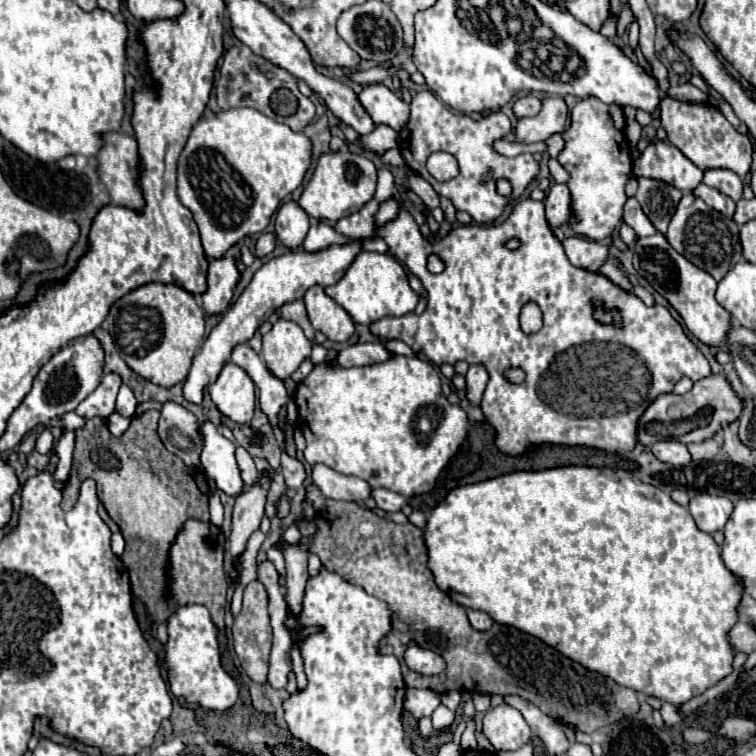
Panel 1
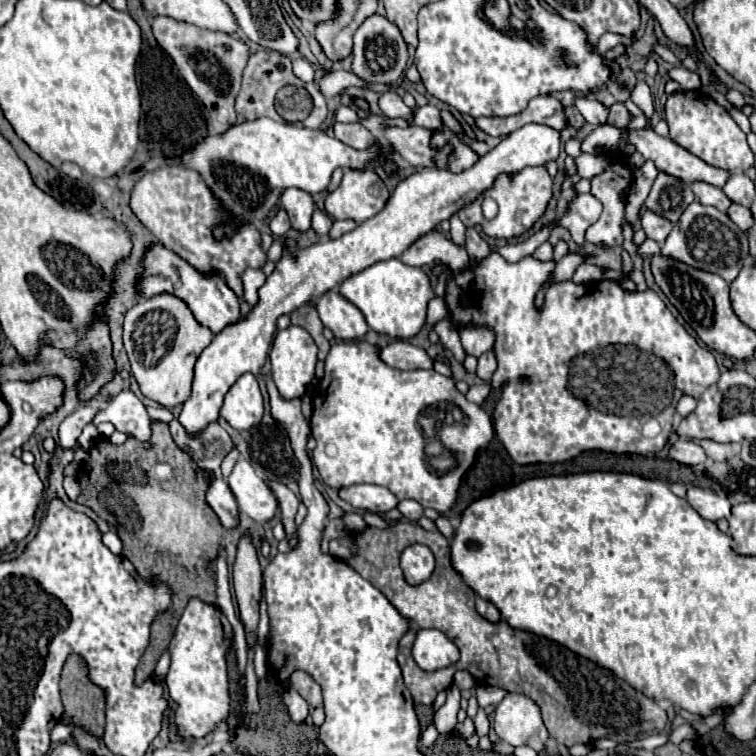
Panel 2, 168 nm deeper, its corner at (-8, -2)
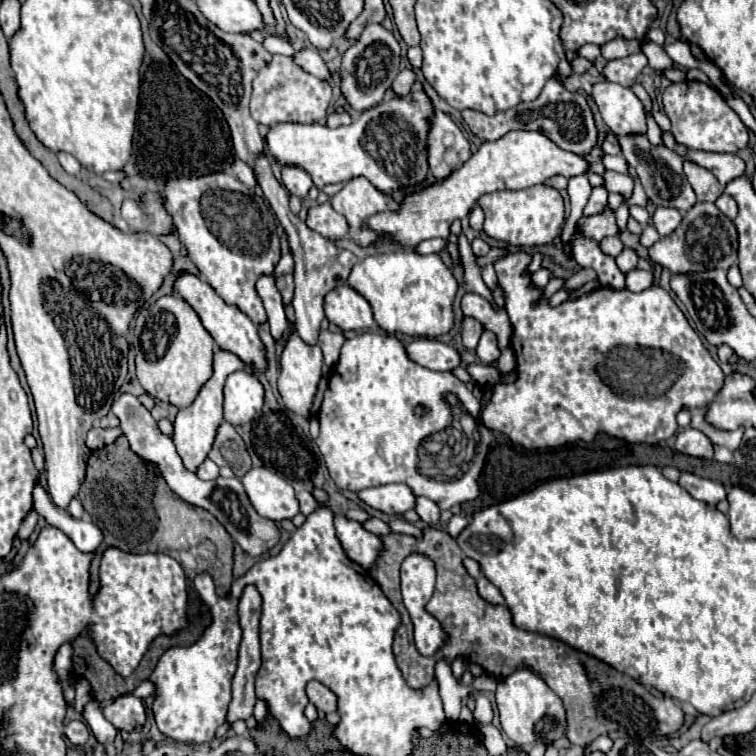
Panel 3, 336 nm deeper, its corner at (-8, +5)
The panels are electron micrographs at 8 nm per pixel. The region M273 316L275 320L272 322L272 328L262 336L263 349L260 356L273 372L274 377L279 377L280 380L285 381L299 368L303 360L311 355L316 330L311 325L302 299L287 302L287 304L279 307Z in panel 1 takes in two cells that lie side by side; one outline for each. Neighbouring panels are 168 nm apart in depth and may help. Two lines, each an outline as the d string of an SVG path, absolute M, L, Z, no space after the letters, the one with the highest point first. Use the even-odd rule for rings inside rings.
M302 299L293 300L293 302L287 302L283 306L279 307L275 313L273 313L275 319L283 318L284 320L290 320L298 324L303 329L305 336L313 342L315 332L311 321L308 318L306 306Z
M278 318L273 320L272 328L262 336L260 356L274 377L285 381L293 374L303 360L312 352L313 342L303 333L297 323Z

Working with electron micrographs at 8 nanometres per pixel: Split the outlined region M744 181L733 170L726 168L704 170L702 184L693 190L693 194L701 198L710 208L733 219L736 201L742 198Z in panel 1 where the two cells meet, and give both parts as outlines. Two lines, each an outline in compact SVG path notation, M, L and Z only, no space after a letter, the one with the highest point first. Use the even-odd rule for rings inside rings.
M712 168L704 170L702 183L726 194L726 196L732 198L733 201L738 201L742 198L744 181L745 180L735 174L733 170Z
M703 183L693 190L693 194L701 198L710 208L714 208L717 212L721 212L721 214L727 216L727 218L733 219L736 201L733 201L726 194L719 192L717 189L710 188Z

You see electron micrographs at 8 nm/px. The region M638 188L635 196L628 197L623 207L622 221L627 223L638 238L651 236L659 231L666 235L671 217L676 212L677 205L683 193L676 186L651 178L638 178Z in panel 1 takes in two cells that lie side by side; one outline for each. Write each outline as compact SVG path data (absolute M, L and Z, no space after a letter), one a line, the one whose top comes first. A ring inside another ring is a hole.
M638 178L638 183L635 199L653 227L666 235L683 193L676 186L651 178Z
M634 196L628 197L623 207L622 221L627 223L638 238L651 236L657 229L643 212Z

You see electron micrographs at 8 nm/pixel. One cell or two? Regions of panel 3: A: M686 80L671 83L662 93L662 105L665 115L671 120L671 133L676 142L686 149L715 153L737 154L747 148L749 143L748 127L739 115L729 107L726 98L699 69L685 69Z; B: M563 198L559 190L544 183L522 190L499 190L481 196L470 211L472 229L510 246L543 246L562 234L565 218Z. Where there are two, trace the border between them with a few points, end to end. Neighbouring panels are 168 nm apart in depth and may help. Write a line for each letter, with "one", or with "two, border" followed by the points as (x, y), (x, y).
A: two, border (686, 80), (699, 80), (717, 90)
B: two, border (478, 203), (483, 212), (482, 232)

